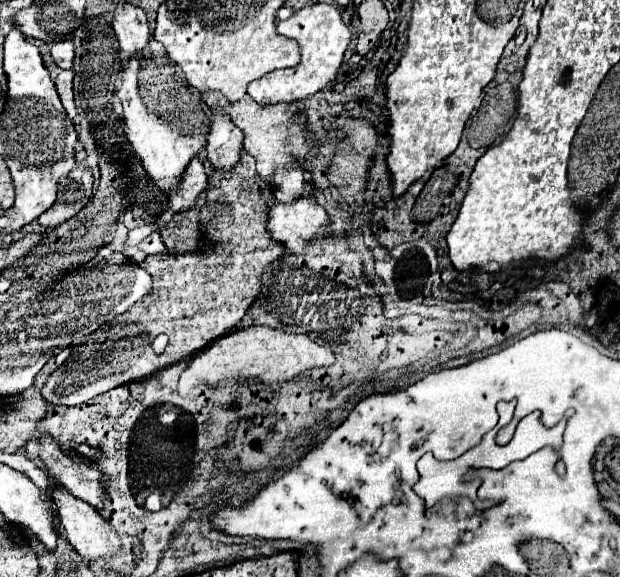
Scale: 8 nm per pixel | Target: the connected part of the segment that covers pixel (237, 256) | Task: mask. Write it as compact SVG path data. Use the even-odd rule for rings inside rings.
M241 150L241 158L237 166L231 170L213 170L207 180L207 198L205 206L199 212L199 232L201 232L201 252L191 254L153 254L141 262L141 268L151 276L151 292L133 304L127 312L115 316L107 324L99 326L93 334L89 334L85 344L73 346L69 358L49 376L45 382L41 396L59 406L77 406L83 404L97 394L105 394L111 388L117 388L125 382L145 378L157 370L171 366L183 356L207 346L211 340L221 338L227 330L239 324L251 302L261 292L261 274L267 268L267 262L279 260L285 252L285 246L273 242L265 228L267 222L267 202L273 200L273 190L257 176L255 158ZM159 332L169 336L169 344L163 354L155 354L151 344Z

